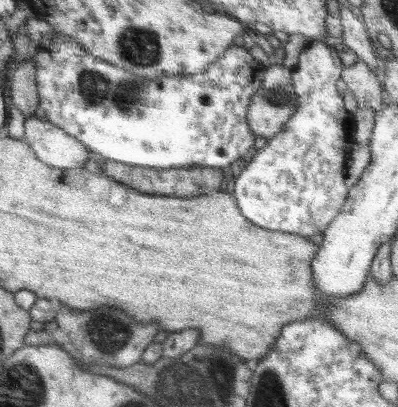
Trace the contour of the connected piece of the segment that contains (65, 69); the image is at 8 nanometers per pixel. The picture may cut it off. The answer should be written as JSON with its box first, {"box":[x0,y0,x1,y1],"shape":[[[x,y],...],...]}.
{"box":[36,35,263,168],"shape":[[[59,35],[54,37],[53,42],[48,49],[41,48],[40,53],[36,56],[38,62],[38,87],[40,90],[41,107],[47,113],[47,119],[52,120],[54,124],[68,130],[68,133],[78,137],[86,145],[92,148],[92,151],[99,153],[103,157],[122,162],[125,164],[136,165],[142,168],[194,168],[201,166],[204,168],[223,168],[229,167],[230,163],[234,163],[236,159],[240,159],[244,153],[250,151],[250,147],[254,147],[256,143],[256,134],[252,133],[247,117],[250,111],[250,101],[254,99],[254,95],[262,87],[263,68],[254,60],[250,54],[248,44],[245,41],[235,42],[228,51],[224,51],[220,59],[216,60],[211,67],[201,74],[180,74],[172,77],[162,77],[162,79],[146,79],[140,77],[136,73],[130,73],[126,68],[114,65],[111,61],[96,56],[88,51],[82,44],[71,38],[70,35]]]}

